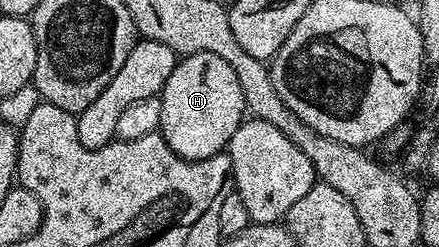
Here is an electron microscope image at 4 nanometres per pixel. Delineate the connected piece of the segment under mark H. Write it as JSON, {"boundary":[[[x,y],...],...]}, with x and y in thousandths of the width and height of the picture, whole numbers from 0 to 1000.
{"boundary":[[[444,215],[405,247],[390,312],[380,312],[380,344],[371,344],[364,417],[362,538],[412,644],[469,644],[506,623],[563,466],[558,381],[535,279],[508,231],[490,231],[490,215]]]}

